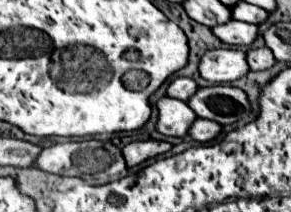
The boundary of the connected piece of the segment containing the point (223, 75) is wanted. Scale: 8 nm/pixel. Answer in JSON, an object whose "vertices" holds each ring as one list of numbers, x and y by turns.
{"vertices":[[213,49,201,57,199,73,209,83,231,83,249,73,245,51]]}

